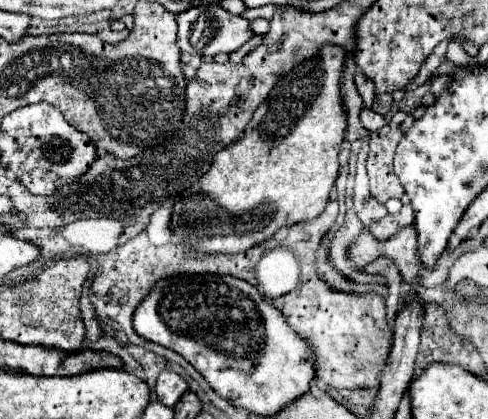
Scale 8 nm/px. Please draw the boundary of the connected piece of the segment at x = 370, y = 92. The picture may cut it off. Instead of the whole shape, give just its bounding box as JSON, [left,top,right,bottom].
[356,72,376,106]

